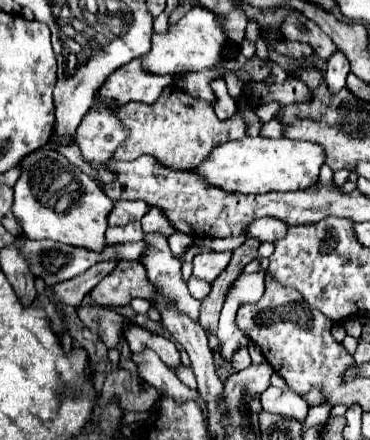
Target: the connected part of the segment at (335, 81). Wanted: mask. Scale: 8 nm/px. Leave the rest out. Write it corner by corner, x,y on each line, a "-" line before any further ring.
339,50
335,52
335,56
331,56
331,60
327,60
327,86
331,92
339,92
345,86
345,78
349,74
347,68
347,56
343,56

